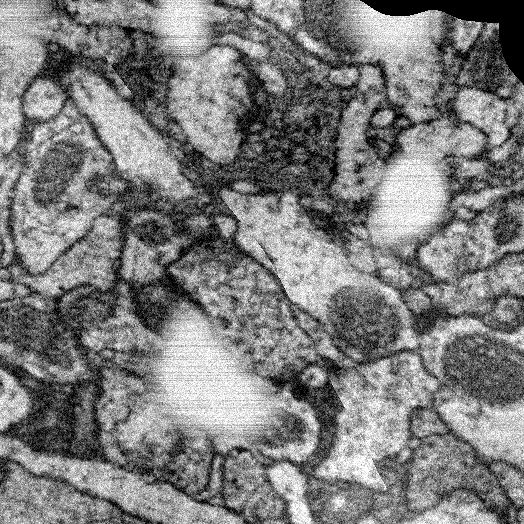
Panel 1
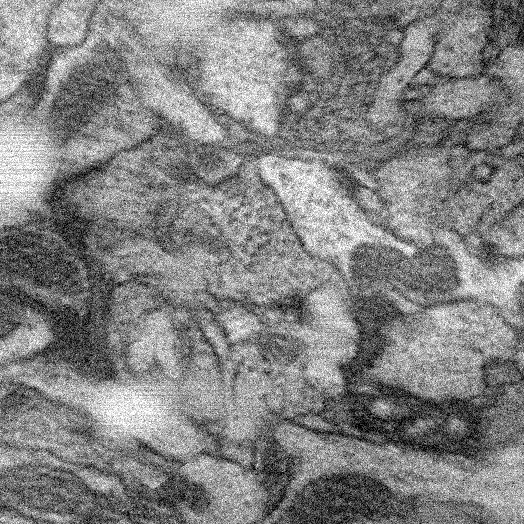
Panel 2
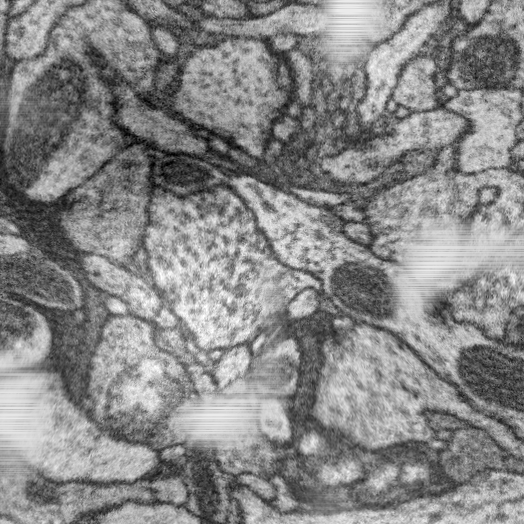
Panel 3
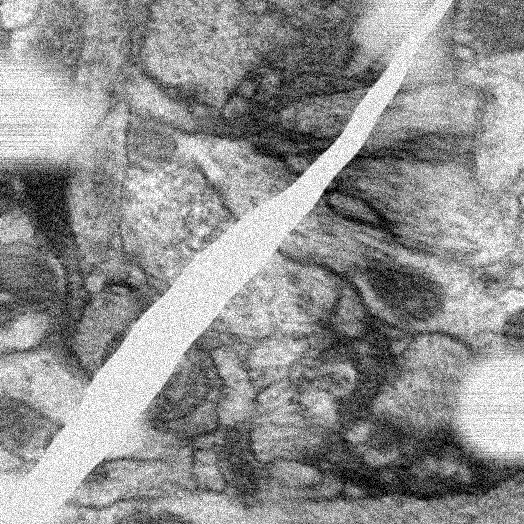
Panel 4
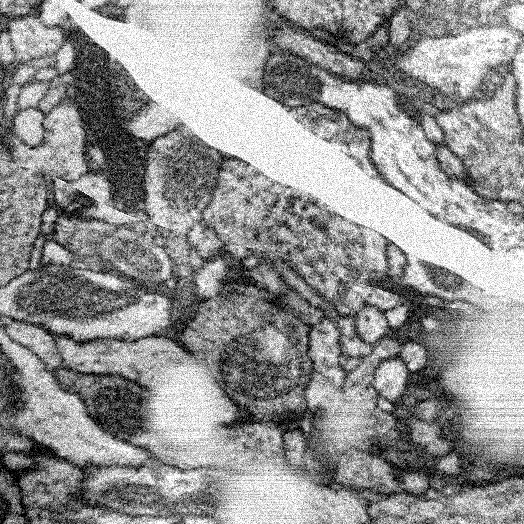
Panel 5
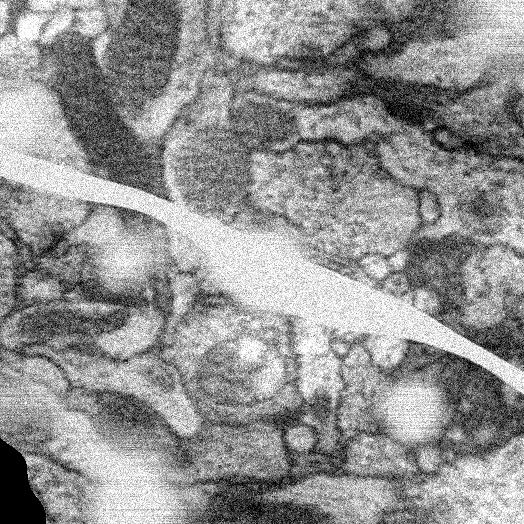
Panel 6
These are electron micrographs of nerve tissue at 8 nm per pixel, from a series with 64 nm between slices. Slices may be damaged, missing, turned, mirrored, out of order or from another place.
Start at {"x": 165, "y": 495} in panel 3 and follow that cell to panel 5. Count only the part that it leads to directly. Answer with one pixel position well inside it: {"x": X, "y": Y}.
{"x": 295, "y": 443}

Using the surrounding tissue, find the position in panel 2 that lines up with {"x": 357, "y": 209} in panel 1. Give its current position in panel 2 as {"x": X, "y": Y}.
{"x": 376, "y": 166}

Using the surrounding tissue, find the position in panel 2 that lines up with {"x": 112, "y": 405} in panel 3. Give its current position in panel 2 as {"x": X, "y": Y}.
{"x": 131, "y": 365}

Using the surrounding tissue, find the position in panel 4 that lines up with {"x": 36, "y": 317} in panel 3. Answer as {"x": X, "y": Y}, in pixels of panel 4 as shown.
{"x": 20, "y": 311}

